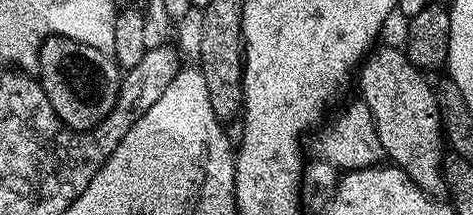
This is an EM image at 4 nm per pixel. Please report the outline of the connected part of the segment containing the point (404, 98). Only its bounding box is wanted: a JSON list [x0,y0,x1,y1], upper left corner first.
[357,47,447,195]

